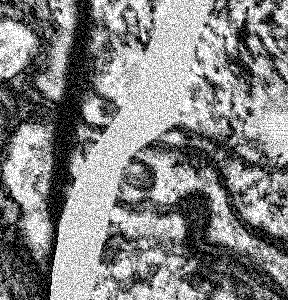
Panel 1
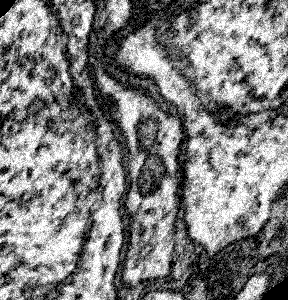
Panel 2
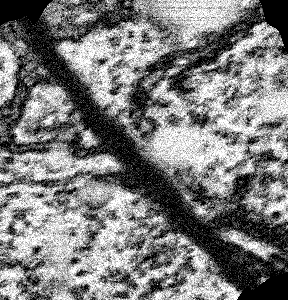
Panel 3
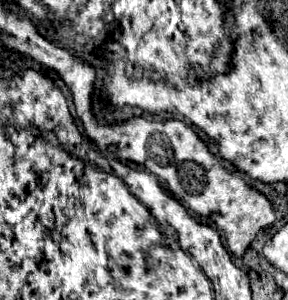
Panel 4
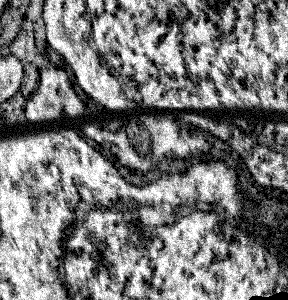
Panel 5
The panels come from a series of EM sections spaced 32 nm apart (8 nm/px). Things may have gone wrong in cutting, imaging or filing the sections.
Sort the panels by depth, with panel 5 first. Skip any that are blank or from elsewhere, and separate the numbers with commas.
5, 3, 2, 4, 1

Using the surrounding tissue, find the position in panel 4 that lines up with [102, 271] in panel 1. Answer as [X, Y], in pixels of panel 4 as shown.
[193, 44]

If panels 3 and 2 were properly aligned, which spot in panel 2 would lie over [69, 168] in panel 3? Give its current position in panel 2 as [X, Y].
[105, 214]

